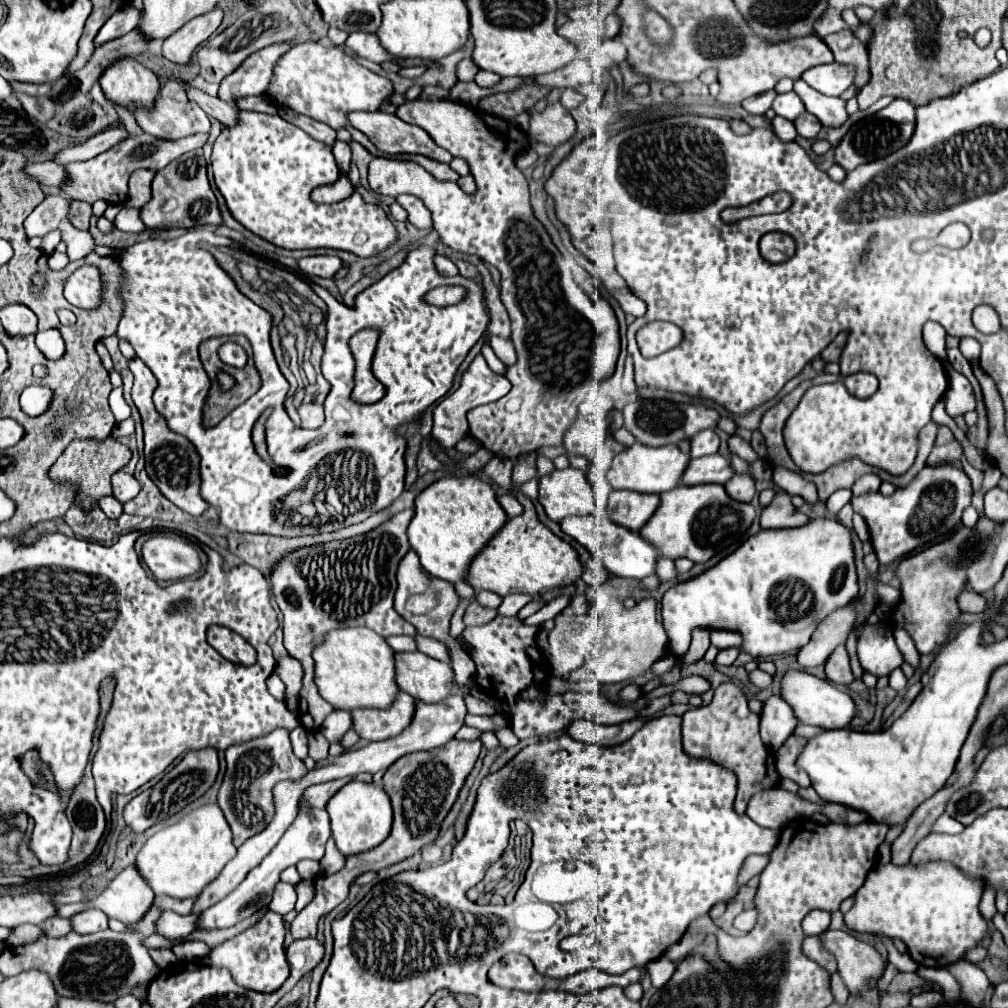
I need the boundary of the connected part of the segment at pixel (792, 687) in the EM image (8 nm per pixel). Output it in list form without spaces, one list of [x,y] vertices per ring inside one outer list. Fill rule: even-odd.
[[[788,671],[782,679],[782,697],[794,709],[800,723],[816,725],[820,729],[844,729],[856,715],[856,703],[852,697],[836,689],[830,681],[818,679],[804,671]]]

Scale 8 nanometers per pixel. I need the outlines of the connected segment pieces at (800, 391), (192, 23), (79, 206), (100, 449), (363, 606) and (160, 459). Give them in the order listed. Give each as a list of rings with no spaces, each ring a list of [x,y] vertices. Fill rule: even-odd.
[[[822,373],[820,377],[816,379],[806,379],[802,381],[792,393],[788,393],[786,397],[782,397],[772,409],[768,409],[762,417],[762,423],[760,423],[760,433],[764,435],[766,439],[766,445],[768,445],[768,451],[776,457],[778,463],[782,463],[784,467],[788,467],[790,471],[796,471],[796,473],[802,473],[792,457],[788,455],[788,449],[784,445],[784,439],[782,439],[782,427],[786,423],[786,419],[790,417],[790,413],[796,409],[800,397],[806,393],[806,389],[810,389],[812,385],[820,385],[820,383],[830,383],[830,381],[840,381],[840,375],[830,375],[830,373]]]
[[[216,5],[212,11],[198,15],[196,19],[190,19],[176,35],[170,35],[170,39],[164,39],[162,43],[162,55],[174,63],[188,63],[190,55],[216,31],[216,27],[222,21],[222,9]]]
[[[70,201],[70,211],[68,211],[72,225],[78,229],[88,229],[88,221],[92,217],[92,205],[82,203],[82,201]]]
[[[112,437],[104,439],[104,441],[96,441],[96,439],[84,439],[84,441],[72,441],[68,445],[68,449],[60,455],[60,459],[52,465],[50,469],[50,477],[52,479],[60,479],[76,483],[78,485],[78,497],[82,499],[84,507],[90,507],[90,503],[96,503],[100,497],[110,495],[112,487],[110,487],[110,477],[122,469],[128,461],[130,461],[132,453],[126,445],[116,443]]]
[[[402,511],[366,535],[298,549],[292,555],[286,555],[272,573],[274,599],[284,615],[284,647],[294,659],[302,661],[304,667],[304,687],[300,691],[298,717],[308,731],[318,731],[324,719],[334,711],[334,707],[318,693],[312,659],[312,651],[322,643],[322,639],[326,639],[332,629],[366,625],[382,637],[416,635],[416,627],[404,621],[392,607],[396,591],[396,567],[410,551],[406,529],[406,513]],[[310,559],[314,563],[312,587],[308,579]]]
[[[140,357],[130,359],[130,371],[134,375],[134,387],[132,387],[132,401],[138,407],[142,415],[142,427],[144,427],[144,455],[146,455],[146,473],[148,477],[158,485],[162,495],[170,499],[176,507],[190,515],[202,515],[206,511],[206,501],[200,497],[200,457],[194,449],[194,445],[168,429],[166,421],[160,417],[152,403],[152,393],[157,387],[157,380],[152,371],[146,367],[146,363]]]

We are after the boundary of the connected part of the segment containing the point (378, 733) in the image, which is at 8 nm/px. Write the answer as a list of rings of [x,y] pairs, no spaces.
[[[400,691],[390,709],[354,709],[352,729],[368,741],[392,739],[394,735],[400,735],[404,727],[408,727],[412,721],[412,711],[416,711],[416,699]]]

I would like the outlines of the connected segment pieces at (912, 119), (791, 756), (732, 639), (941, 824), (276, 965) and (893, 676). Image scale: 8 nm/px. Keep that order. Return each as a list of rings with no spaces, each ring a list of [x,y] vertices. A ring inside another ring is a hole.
[[[894,99],[882,111],[862,119],[850,127],[850,131],[844,135],[844,139],[836,147],[836,163],[842,165],[846,171],[852,171],[858,165],[888,157],[890,153],[904,147],[904,143],[908,143],[908,139],[912,139],[914,129],[916,129],[916,105],[910,103],[908,99]]]
[[[788,737],[786,743],[776,751],[776,769],[780,773],[780,777],[788,777],[792,779],[798,787],[810,787],[810,779],[808,775],[796,767],[796,757],[800,755],[800,751],[804,749],[806,739],[798,739],[798,737]]]
[[[710,631],[710,643],[718,649],[740,647],[740,635],[730,633],[730,631]]]
[[[942,813],[936,821],[934,821],[934,825],[932,825],[932,831],[934,833],[960,833],[964,827],[956,821],[956,819],[952,819],[950,815],[946,815],[946,813]]]
[[[268,911],[254,927],[246,929],[244,933],[236,935],[228,943],[210,951],[210,965],[212,967],[226,967],[232,973],[232,979],[242,985],[244,989],[272,993],[276,991],[290,975],[290,965],[284,951],[284,919],[274,911]]]
[[[896,669],[896,671],[890,673],[890,687],[892,687],[894,691],[904,691],[904,689],[906,689],[906,683],[908,683],[908,679],[906,679],[906,675],[902,673],[902,669]]]

